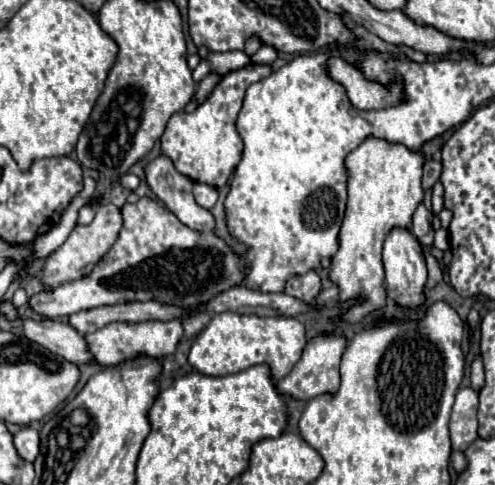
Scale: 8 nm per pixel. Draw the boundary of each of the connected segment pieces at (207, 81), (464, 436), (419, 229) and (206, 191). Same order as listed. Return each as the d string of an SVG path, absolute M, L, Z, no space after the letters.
M211 72L207 78L203 78L201 82L199 82L199 88L197 88L197 94L195 94L195 98L199 100L199 102L203 102L209 94L211 94L211 90L219 84L219 80L221 80L221 74L217 74L217 72Z
M461 388L457 392L449 432L453 450L467 450L477 440L477 404L479 394L473 388Z
M421 202L413 214L413 224L411 224L411 232L415 234L415 238L423 244L423 246L431 246L433 244L433 226L431 226L431 218L433 214L429 212L429 208Z
M195 182L193 186L193 196L195 196L195 202L201 206L201 208L207 208L211 210L217 202L217 190L209 184L201 184L201 182Z

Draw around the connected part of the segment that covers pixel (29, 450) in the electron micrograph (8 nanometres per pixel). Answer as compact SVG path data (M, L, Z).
M25 426L13 436L13 444L17 448L17 454L25 462L33 462L37 458L37 454L39 454L39 446L41 446L39 432L35 428L31 428L31 426Z

